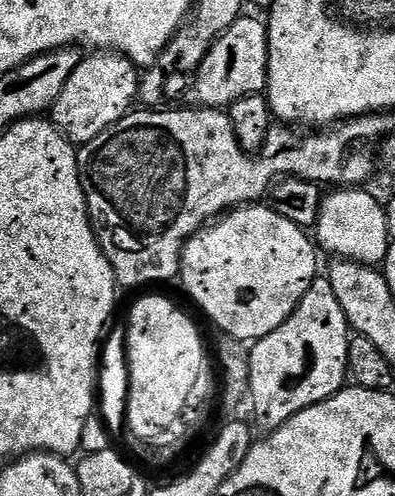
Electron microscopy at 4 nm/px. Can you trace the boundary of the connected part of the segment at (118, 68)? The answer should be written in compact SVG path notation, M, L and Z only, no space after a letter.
M97 51L92 55L82 56L79 67L71 71L71 79L67 79L63 91L59 91L59 99L55 99L51 120L71 144L80 147L91 143L91 139L99 139L103 131L126 117L134 108L138 97L138 66L122 53Z

